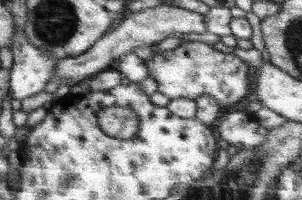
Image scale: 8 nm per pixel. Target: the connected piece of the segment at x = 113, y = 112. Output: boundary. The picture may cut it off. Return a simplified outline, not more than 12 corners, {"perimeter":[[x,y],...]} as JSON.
{"perimeter":[[132,107],[104,108],[101,128],[112,137],[134,140],[142,128]]}

